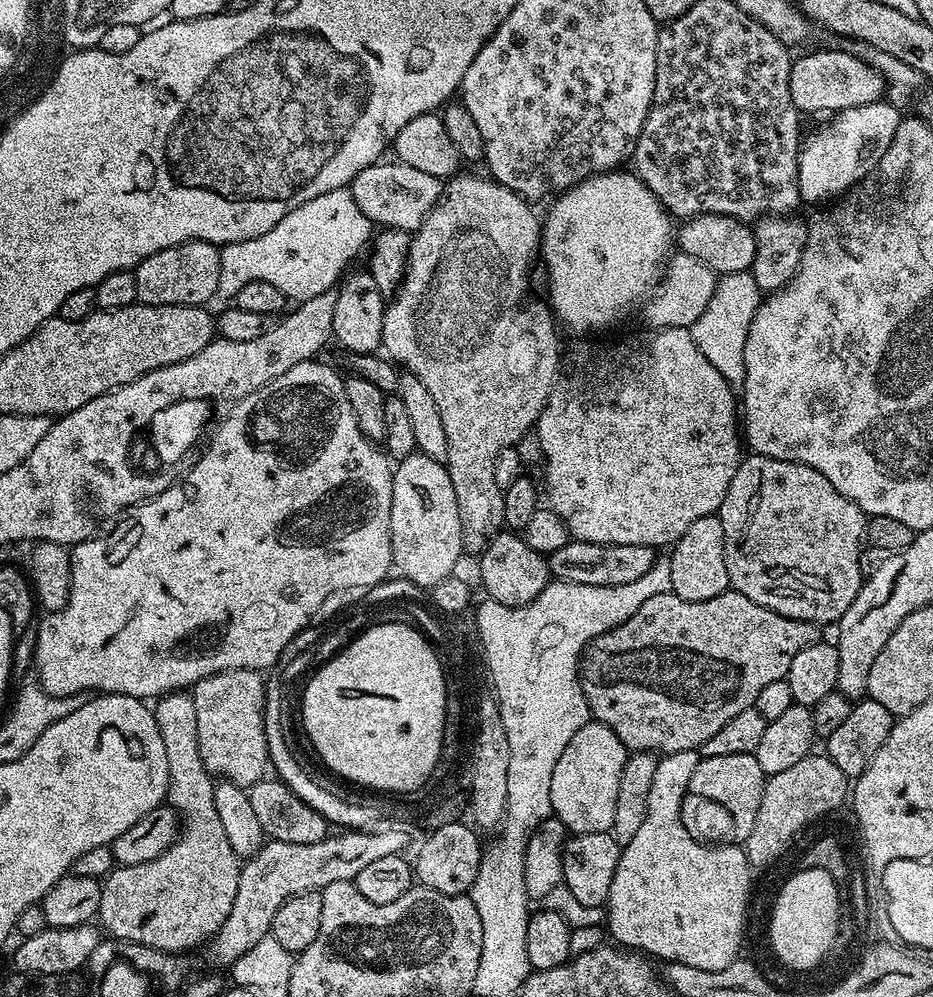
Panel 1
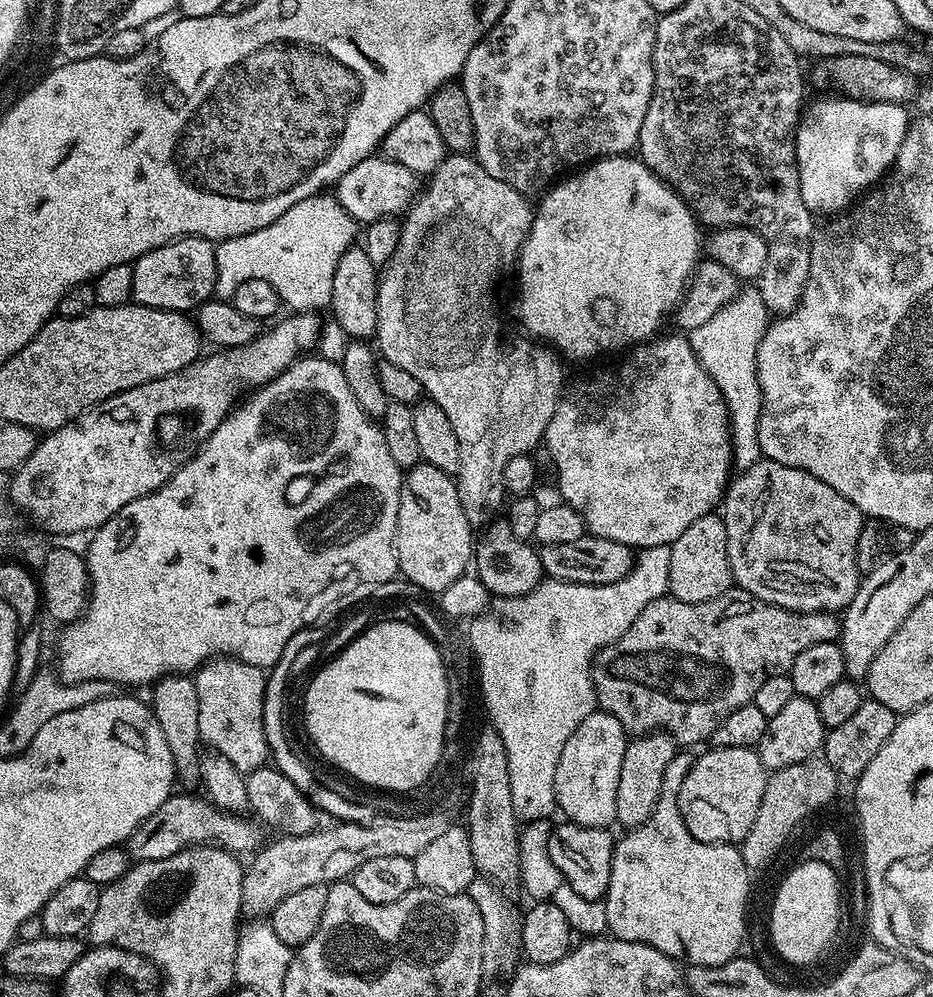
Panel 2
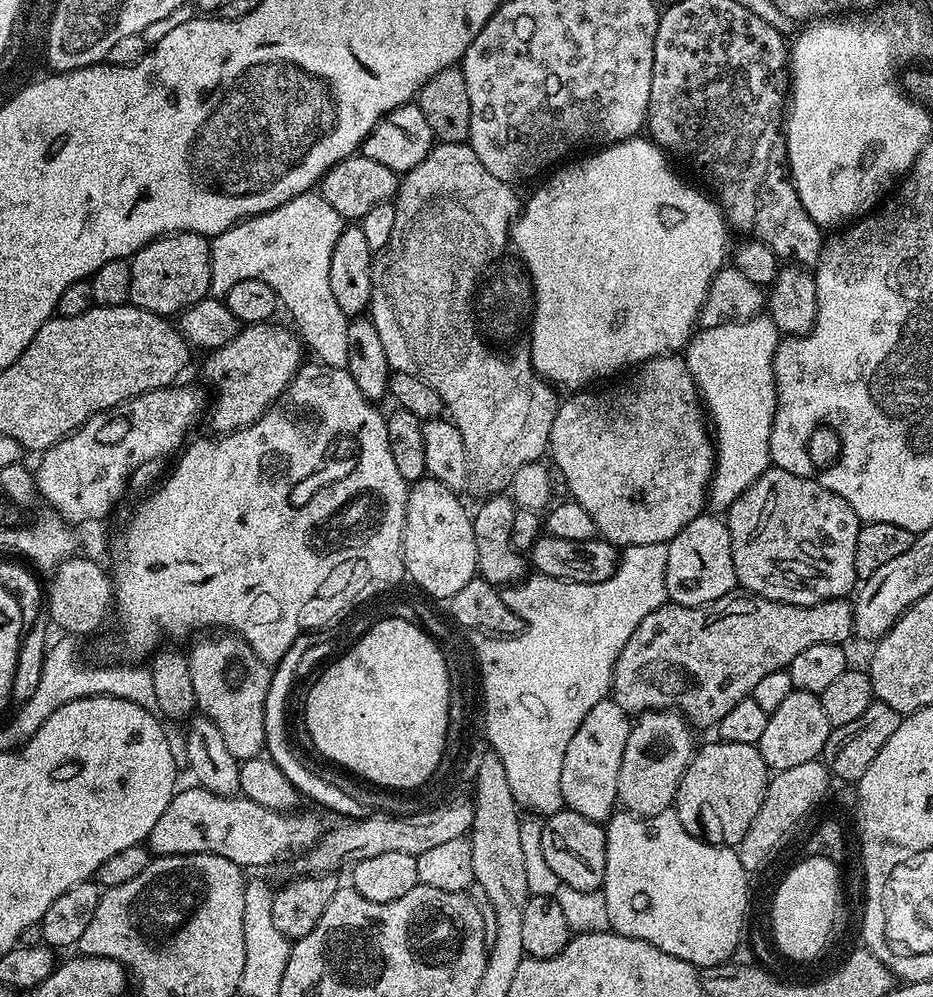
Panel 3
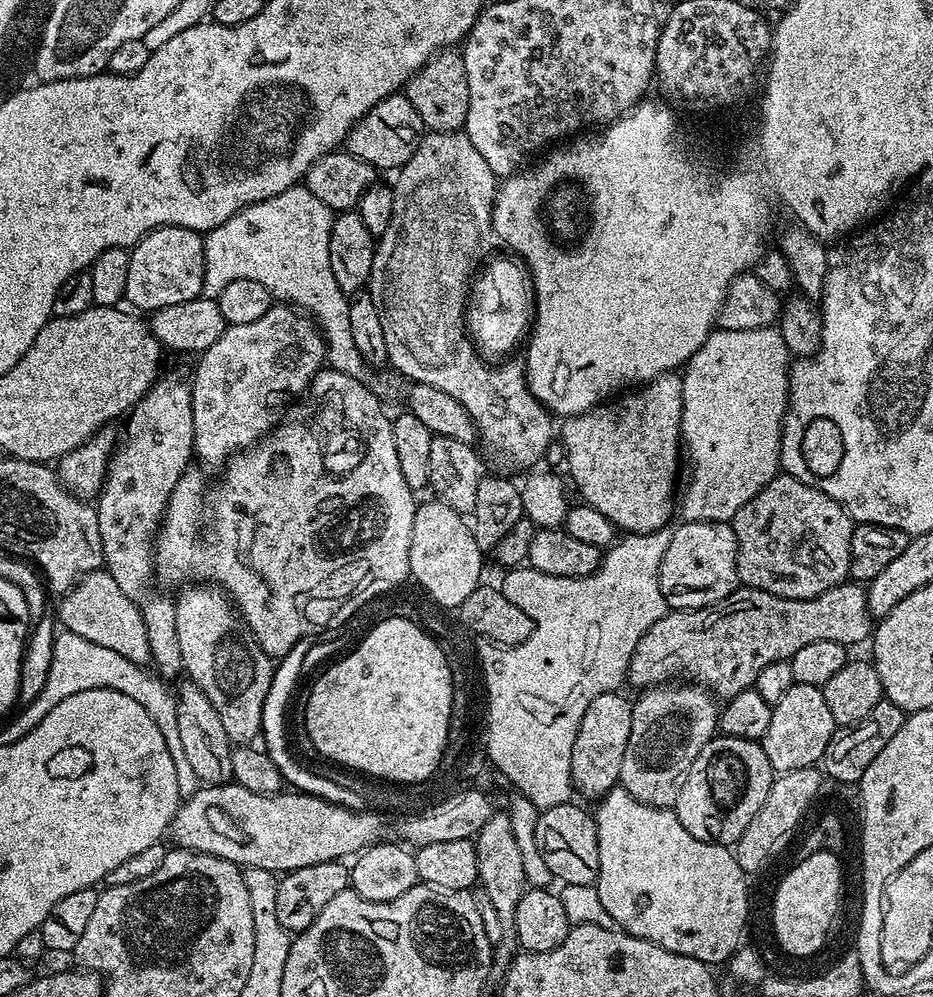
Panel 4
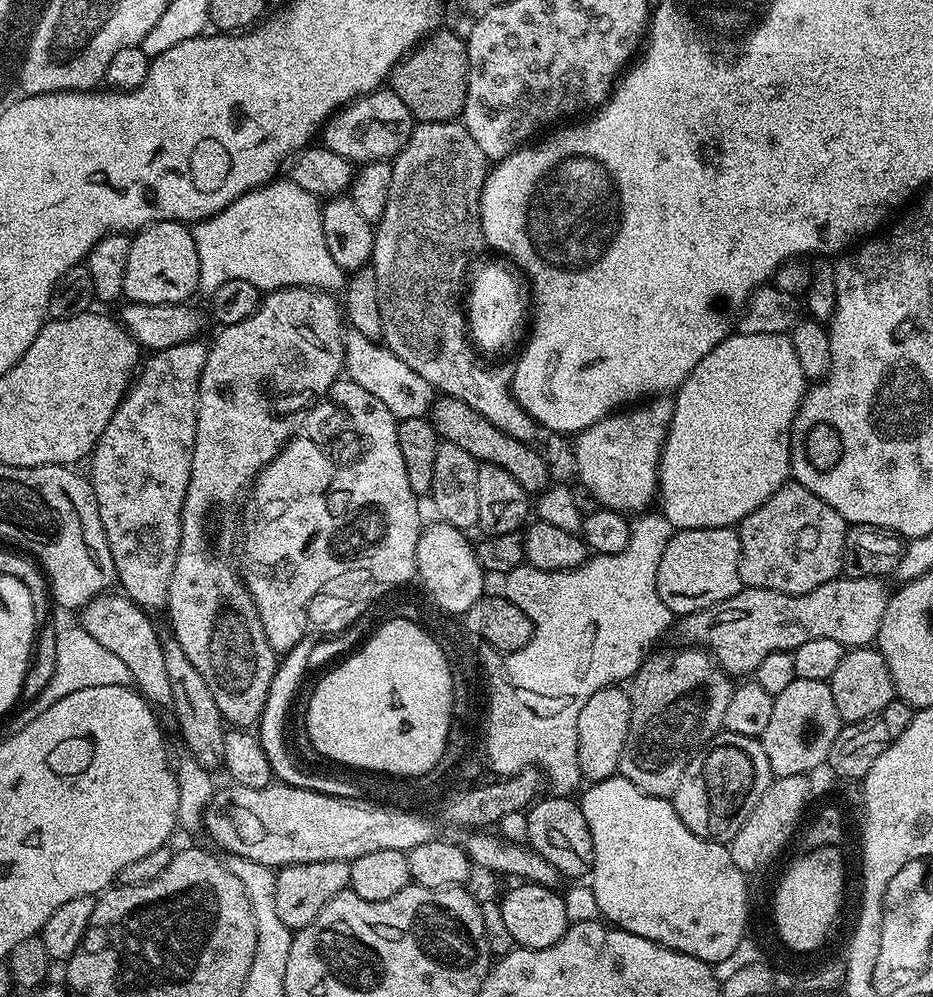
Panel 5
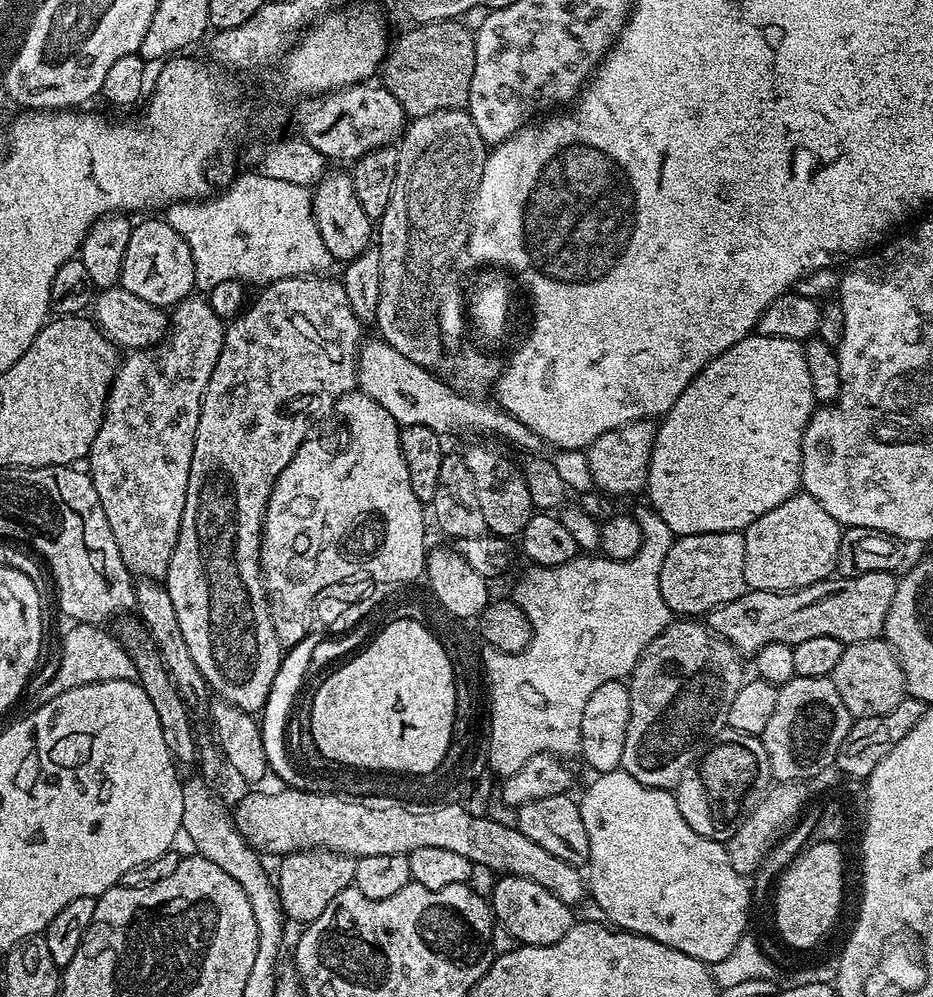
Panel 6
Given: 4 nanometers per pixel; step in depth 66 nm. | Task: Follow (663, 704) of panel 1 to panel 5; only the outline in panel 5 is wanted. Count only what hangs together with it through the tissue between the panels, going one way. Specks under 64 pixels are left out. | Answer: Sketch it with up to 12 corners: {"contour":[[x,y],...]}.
{"contour":[[880,578],[806,594],[741,587],[679,617],[732,678],[814,638],[871,645]]}

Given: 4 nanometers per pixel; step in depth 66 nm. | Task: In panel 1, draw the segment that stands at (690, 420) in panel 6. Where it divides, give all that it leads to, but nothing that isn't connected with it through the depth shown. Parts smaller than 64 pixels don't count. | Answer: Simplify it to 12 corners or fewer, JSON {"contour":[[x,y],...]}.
{"contour":[[751,271],[721,275],[690,329],[710,366],[744,383],[761,299]]}

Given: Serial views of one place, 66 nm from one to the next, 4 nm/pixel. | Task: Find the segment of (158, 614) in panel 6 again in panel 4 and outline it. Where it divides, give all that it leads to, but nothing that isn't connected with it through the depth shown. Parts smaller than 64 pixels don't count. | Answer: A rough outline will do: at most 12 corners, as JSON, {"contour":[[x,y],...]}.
{"contour":[[184,678],[174,695],[201,785],[232,780],[233,743],[210,698]]}

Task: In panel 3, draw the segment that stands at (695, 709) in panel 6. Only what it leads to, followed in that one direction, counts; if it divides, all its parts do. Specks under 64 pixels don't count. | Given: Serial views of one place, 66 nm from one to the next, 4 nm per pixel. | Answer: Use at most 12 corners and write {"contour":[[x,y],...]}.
{"contour":[[679,712],[635,717],[617,801],[669,811],[694,755]]}

